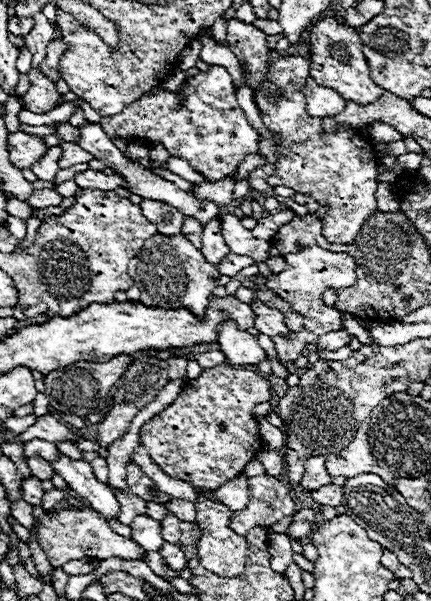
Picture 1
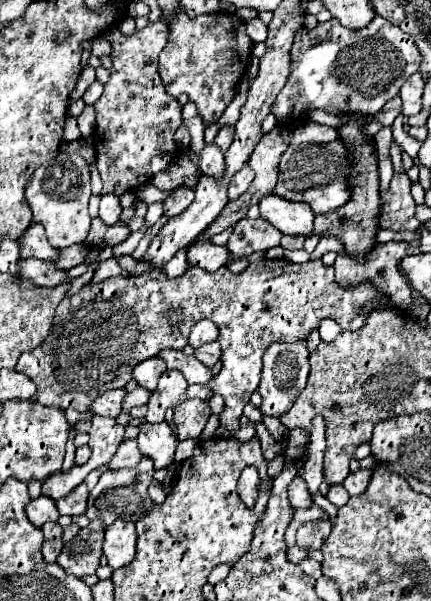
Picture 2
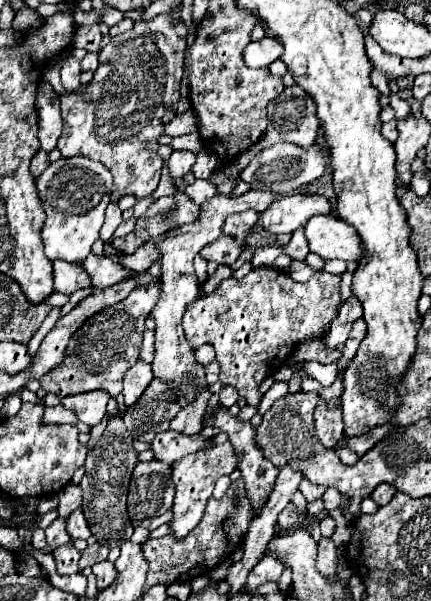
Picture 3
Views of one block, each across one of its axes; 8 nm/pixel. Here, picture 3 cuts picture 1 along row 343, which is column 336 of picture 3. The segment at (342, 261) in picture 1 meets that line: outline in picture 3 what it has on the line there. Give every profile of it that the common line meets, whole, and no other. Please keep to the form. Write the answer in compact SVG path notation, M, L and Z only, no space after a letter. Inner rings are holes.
M254 268L244 278L228 278L212 294L192 300L184 314L184 334L194 348L212 344L220 362L220 382L234 386L248 406L258 406L260 382L272 376L296 346L320 340L338 316L342 302L338 288L338 274L316 272L308 282L298 284L280 268Z

